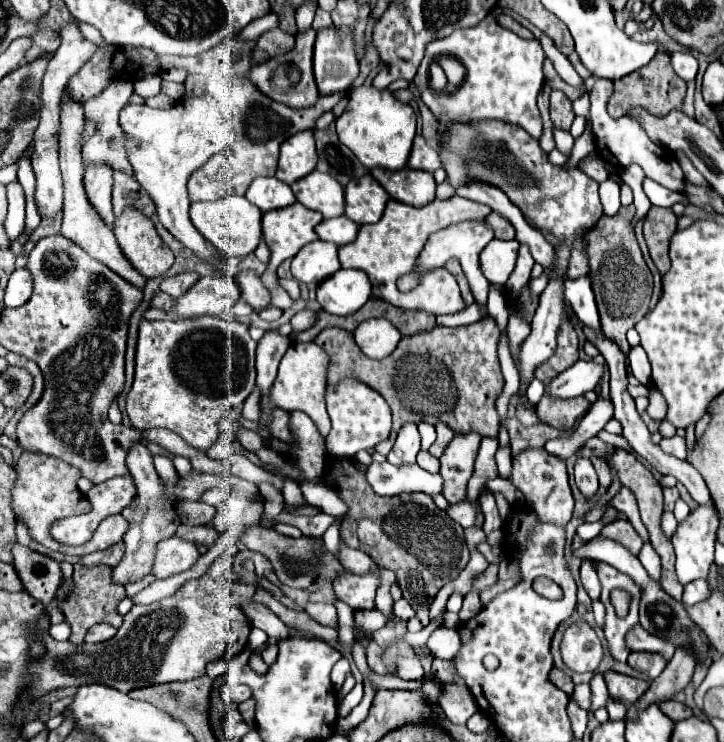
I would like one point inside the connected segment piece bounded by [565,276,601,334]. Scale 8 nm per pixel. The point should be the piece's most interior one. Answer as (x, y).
(578, 292)

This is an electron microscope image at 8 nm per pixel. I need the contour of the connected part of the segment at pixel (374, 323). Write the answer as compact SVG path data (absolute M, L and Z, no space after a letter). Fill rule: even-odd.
M381 318L361 322L353 332L353 336L357 346L369 358L375 358L375 360L389 356L395 350L397 342L401 340L401 334L397 332L397 328L389 324L389 320L381 320Z

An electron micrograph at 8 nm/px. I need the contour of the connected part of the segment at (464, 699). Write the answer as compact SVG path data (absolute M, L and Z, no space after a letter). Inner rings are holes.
M443 684L443 696L439 700L441 710L451 724L465 726L467 720L477 712L477 702L473 694L457 684Z

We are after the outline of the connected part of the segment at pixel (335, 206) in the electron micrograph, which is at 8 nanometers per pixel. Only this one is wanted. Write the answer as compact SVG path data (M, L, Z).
M313 170L305 178L293 182L291 190L303 206L321 212L323 218L335 218L343 214L345 208L343 186L319 170Z

